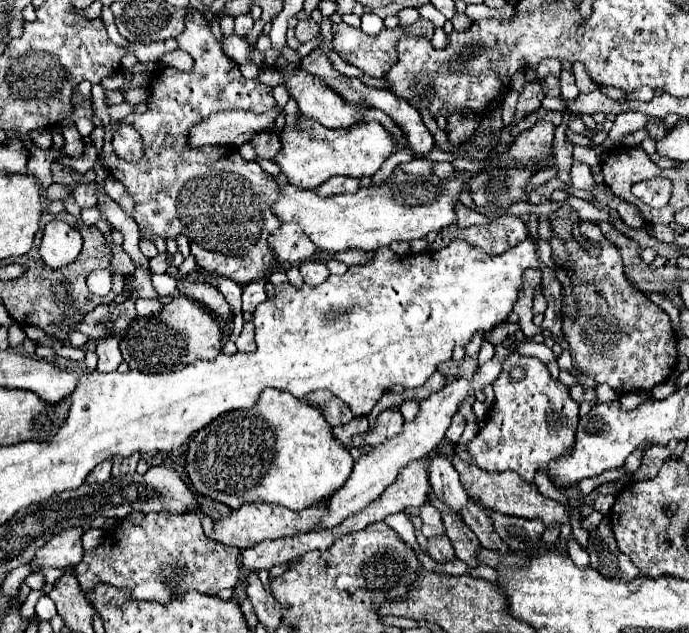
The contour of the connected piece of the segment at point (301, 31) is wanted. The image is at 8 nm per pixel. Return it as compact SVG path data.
M308 19L307 21L299 21L295 28L295 36L301 43L310 41L319 33L319 25L312 19Z

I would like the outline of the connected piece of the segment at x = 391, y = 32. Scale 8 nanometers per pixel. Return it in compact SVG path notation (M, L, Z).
M419 19L417 23L413 25L405 25L405 27L395 27L395 29L383 29L379 35L367 35L363 33L361 29L355 29L355 27L349 27L345 23L339 23L339 25L333 25L333 41L331 41L331 47L339 53L339 57L355 67L359 67L365 75L371 75L371 77L383 77L395 63L397 63L397 41L405 35L413 35L413 37L425 37L425 39L431 39L433 37L433 25L431 21L427 19Z

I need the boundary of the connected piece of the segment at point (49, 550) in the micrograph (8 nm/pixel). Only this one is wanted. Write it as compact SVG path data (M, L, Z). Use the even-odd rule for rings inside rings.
M71 527L53 535L53 539L35 553L33 565L47 565L47 567L75 567L83 559L83 545L81 545L81 527Z

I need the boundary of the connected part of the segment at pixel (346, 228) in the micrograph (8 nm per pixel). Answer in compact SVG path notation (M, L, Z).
M395 169L393 175L381 185L361 187L357 193L337 197L319 197L315 191L285 185L281 187L281 195L273 205L273 213L283 223L299 223L309 239L323 251L377 251L379 247L387 247L393 241L423 239L431 231L441 233L441 229L455 225L455 207L459 205L461 189L471 189L471 179L473 173L455 171L451 179L441 179L433 183L433 177L415 177Z

